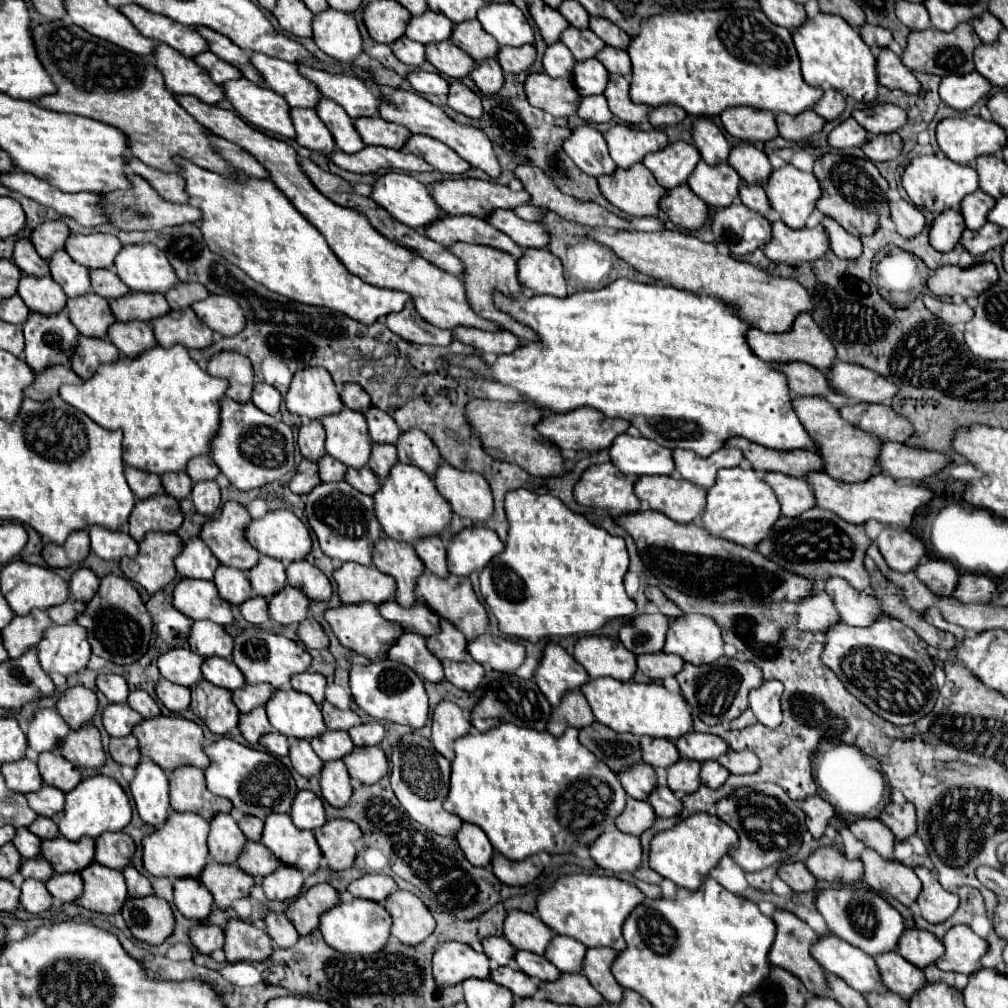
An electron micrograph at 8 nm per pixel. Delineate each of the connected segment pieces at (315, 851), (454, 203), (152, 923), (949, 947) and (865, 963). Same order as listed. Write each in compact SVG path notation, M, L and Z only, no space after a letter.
M274 814L264 820L264 832L260 840L274 856L294 868L314 874L320 868L322 852L310 830L298 830L288 814Z
M454 178L454 180L438 180L432 184L432 198L446 214L474 214L478 218L484 218L494 208L508 208L526 204L530 200L526 190L512 190L510 186L502 186L490 180L478 180L478 178Z
M158 896L128 898L122 906L122 916L134 938L150 946L166 942L176 926L170 904Z
M954 926L942 938L946 946L946 954L938 960L940 970L974 974L980 970L980 958L988 952L988 940L978 936L970 926Z
M832 934L822 936L820 942L812 946L812 956L826 972L842 978L850 988L862 994L888 992L878 974L876 960Z

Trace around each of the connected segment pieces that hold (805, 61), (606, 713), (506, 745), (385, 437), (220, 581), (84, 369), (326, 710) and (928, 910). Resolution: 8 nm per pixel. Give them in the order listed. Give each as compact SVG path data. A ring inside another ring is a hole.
M818 14L810 18L804 26L792 32L792 40L796 44L804 80L810 86L818 88L834 88L838 92L844 92L852 96L858 102L870 104L878 96L878 76L876 76L876 58L872 50L864 44L860 34L846 24L840 16L826 16Z
M596 678L596 680L588 680L588 684L582 686L582 694L586 696L596 720L600 724L606 724L614 732L630 732L634 736L666 738L666 740L676 742L678 738L682 738L682 736L686 736L688 732L694 730L692 712L686 704L684 696L668 692L662 684L638 684L638 682L620 682L620 680L614 680L614 678Z
M500 724L496 730L484 734L472 732L458 738L454 752L456 758L452 760L452 780L444 810L482 828L492 846L510 860L524 860L540 852L568 854L578 844L590 846L606 830L614 828L614 820L626 806L628 794L620 778L580 744L576 728L568 728L564 736L556 738L550 732Z
M370 408L366 414L366 420L368 420L368 432L370 432L370 438L376 442L376 444L396 444L398 442L398 436L402 434L400 428L396 426L394 418L388 416L386 412L378 410L378 408Z
M218 566L214 584L216 584L220 596L230 604L244 604L246 600L252 598L252 586L250 586L248 574L242 570Z
M80 336L78 352L74 352L70 366L78 376L90 380L90 376L94 376L100 366L112 364L114 360L120 360L120 352L110 340L90 340Z
M330 702L322 704L322 714L324 714L330 730L350 730L350 728L362 724L360 716L354 710L340 710L340 708L332 706Z
M918 866L914 868L914 872L922 880L922 892L916 902L922 918L928 920L930 924L940 924L948 920L958 910L958 896L952 892L946 892L928 868Z

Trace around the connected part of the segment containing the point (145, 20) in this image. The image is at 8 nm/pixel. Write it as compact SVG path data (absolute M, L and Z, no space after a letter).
M128 4L118 10L138 28L140 34L154 42L164 42L188 58L208 50L206 40L190 26L174 22L162 14L154 14L138 4Z

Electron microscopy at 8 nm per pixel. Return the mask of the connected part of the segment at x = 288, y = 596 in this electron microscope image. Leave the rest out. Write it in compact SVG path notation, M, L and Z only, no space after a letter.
M286 586L282 588L282 592L274 594L268 606L272 620L276 620L282 626L290 626L306 620L310 600L306 600L306 596L302 596L302 592L298 592L296 588Z

